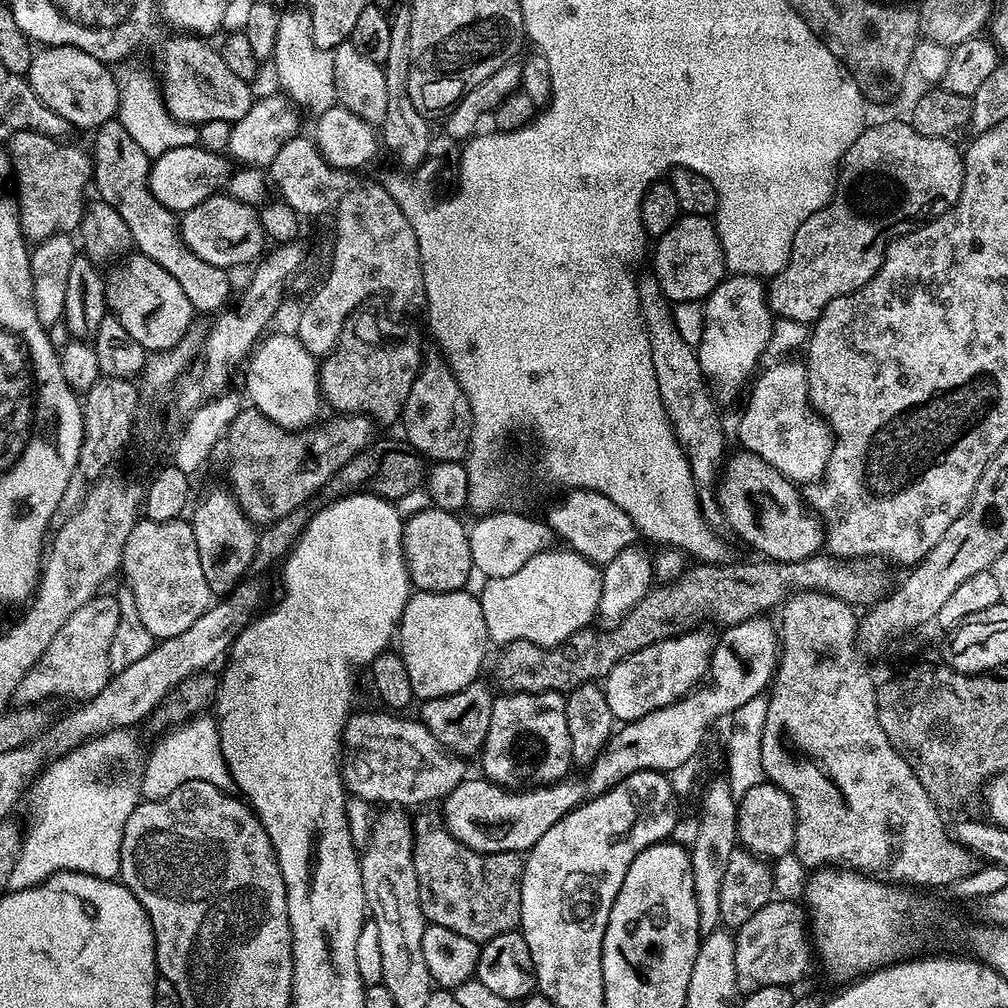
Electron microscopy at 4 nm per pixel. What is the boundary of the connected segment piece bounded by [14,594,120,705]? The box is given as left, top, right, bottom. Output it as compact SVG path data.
M98 594L90 602L86 602L86 606L70 614L66 626L62 626L62 630L58 630L50 646L46 646L42 658L38 658L38 662L28 671L26 678L18 682L14 697L17 705L52 702L55 696L73 696L76 702L83 702L96 696L102 690L102 686L106 686L112 679L114 673L110 670L110 642L114 639L114 629L118 627L120 611L115 595L104 595Z

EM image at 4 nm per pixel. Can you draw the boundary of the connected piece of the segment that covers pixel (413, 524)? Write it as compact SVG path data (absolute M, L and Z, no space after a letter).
M427 506L404 522L404 561L413 589L421 592L458 592L472 576L474 549L468 541L468 528L455 512Z

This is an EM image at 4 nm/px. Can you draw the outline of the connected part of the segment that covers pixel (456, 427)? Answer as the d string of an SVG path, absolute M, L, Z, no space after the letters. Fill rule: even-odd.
M435 355L423 357L418 374L414 378L414 386L410 390L402 413L402 436L429 461L463 461L472 442L470 402L443 355Z

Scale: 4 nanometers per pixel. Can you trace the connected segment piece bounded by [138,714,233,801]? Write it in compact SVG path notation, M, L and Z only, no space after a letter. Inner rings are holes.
M197 714L170 731L149 754L138 790L144 800L160 801L169 797L180 785L188 781L208 782L227 791L232 785L232 776L226 764L208 764L208 768L200 768L200 760L208 760L208 756L200 756L200 752L212 752L212 748L204 748L204 736L212 736L212 740L220 740L219 728L215 719L208 714Z

